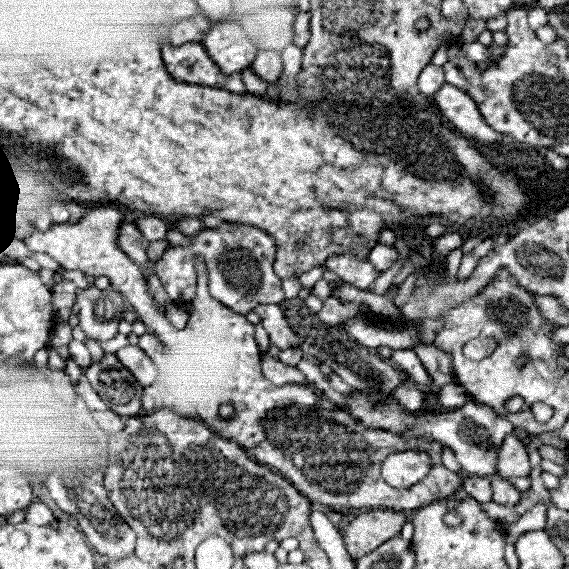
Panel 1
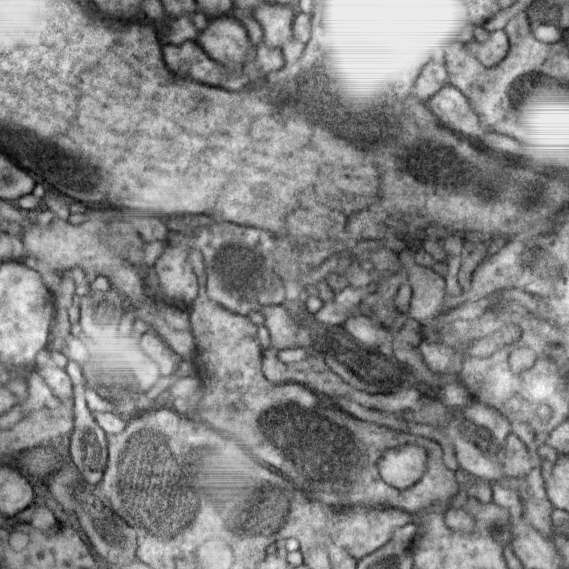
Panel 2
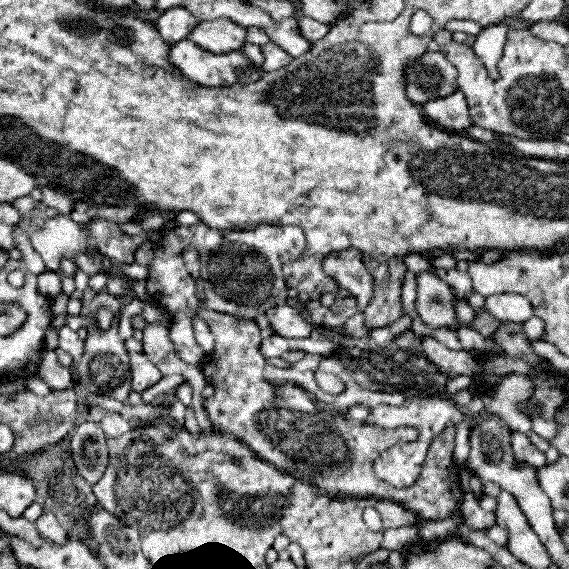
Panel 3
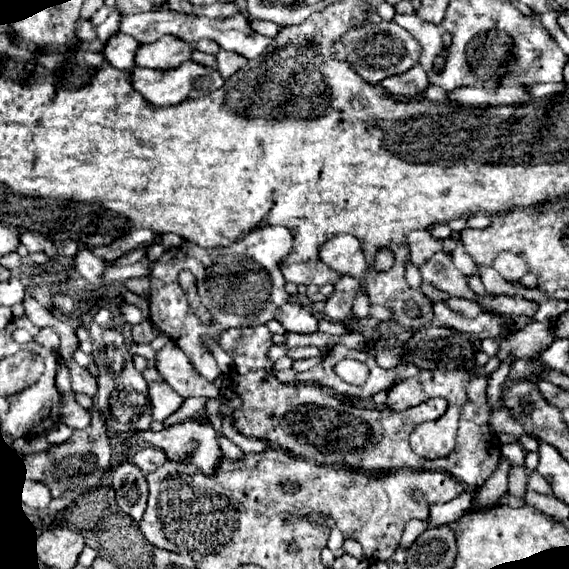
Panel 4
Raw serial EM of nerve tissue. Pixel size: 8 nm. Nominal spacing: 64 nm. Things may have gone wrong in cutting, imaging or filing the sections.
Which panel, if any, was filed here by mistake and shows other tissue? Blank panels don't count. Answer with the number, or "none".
none

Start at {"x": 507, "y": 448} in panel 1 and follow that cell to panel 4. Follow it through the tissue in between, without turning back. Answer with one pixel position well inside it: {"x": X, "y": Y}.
{"x": 556, "y": 396}

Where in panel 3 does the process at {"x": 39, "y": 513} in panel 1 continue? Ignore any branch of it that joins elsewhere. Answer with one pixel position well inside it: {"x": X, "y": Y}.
{"x": 48, "y": 527}

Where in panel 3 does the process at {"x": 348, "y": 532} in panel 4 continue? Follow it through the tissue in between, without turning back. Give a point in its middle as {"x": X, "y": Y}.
{"x": 209, "y": 494}

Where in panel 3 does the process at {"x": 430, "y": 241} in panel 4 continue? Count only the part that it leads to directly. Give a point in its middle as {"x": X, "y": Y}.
{"x": 416, "y": 263}

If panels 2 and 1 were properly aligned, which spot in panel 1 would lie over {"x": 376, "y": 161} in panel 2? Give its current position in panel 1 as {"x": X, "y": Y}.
{"x": 376, "y": 161}

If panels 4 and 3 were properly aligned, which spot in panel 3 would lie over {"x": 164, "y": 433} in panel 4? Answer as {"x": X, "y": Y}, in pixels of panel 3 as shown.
{"x": 136, "y": 405}

